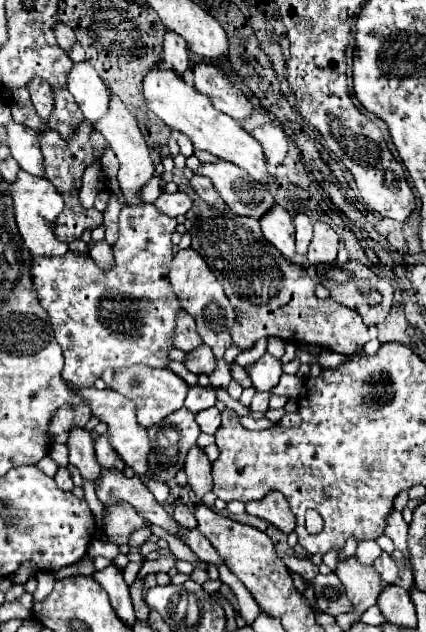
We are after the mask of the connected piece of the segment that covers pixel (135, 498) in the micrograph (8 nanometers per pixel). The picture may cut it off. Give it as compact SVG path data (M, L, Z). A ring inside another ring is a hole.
M103 470L97 484L97 498L105 506L127 502L141 518L149 520L149 524L155 524L179 538L179 524L155 500L155 496L149 492L149 488L145 488L139 476L127 478L117 470Z

